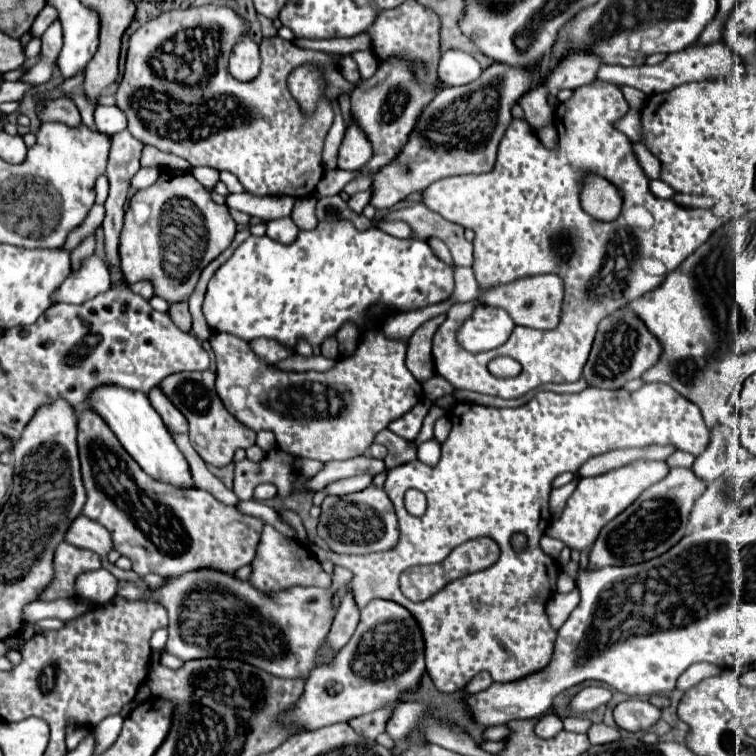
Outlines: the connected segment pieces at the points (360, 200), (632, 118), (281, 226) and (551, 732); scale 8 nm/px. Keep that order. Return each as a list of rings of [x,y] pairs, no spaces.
[[[364,191],[364,193],[356,193],[348,199],[348,207],[354,211],[354,213],[362,213],[362,209],[368,205],[370,201],[370,191]]]
[[[630,109],[628,111],[628,115],[624,117],[624,119],[620,119],[618,123],[616,123],[616,127],[622,131],[622,133],[626,133],[632,141],[642,141],[642,113],[640,111],[636,111],[636,109]]]
[[[290,217],[270,221],[270,223],[266,223],[266,227],[268,227],[266,235],[274,241],[280,241],[280,243],[292,243],[298,235],[298,227],[294,225],[294,221]]]
[[[546,715],[536,725],[536,735],[542,739],[552,739],[562,731],[562,719],[556,715]]]

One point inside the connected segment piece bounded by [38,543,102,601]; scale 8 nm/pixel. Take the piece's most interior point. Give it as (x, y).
(69, 562)

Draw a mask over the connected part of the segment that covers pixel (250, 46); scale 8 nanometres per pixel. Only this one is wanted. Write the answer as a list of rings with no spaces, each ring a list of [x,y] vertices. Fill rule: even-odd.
[[[242,37],[230,55],[230,73],[236,79],[250,81],[260,71],[260,57],[258,57],[258,43],[250,37]]]

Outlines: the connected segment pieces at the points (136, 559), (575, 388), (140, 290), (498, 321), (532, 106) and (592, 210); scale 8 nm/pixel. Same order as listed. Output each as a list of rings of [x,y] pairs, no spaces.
[[[90,409],[78,417],[78,449],[82,463],[82,481],[88,495],[82,515],[110,531],[114,549],[134,563],[132,571],[136,571],[140,577],[148,573],[162,577],[180,577],[198,569],[234,573],[236,569],[252,563],[264,527],[262,521],[242,515],[236,507],[228,507],[216,501],[208,491],[194,487],[180,489],[146,475],[118,443],[118,439],[114,439],[114,433],[106,429],[106,423],[102,423],[102,419],[98,419],[98,415],[94,415]]]
[[[576,381],[576,383],[566,383],[566,385],[550,385],[550,391],[556,391],[556,393],[578,393],[586,387],[586,383],[582,381]]]
[[[142,279],[142,281],[138,281],[138,283],[130,285],[130,287],[132,287],[132,291],[134,291],[134,293],[142,295],[144,299],[150,299],[150,297],[154,295],[154,285],[152,285],[148,279]]]
[[[480,305],[472,313],[472,317],[460,327],[456,339],[466,351],[480,353],[504,345],[512,329],[514,321],[504,309]]]
[[[542,79],[538,85],[526,91],[518,101],[524,109],[528,123],[534,129],[540,129],[552,121],[552,107],[546,103],[546,95],[548,95],[546,89],[548,89],[548,79]]]
[[[594,173],[582,177],[580,201],[582,209],[598,221],[612,221],[614,217],[618,217],[622,207],[622,199],[616,187],[612,187],[612,183]]]

